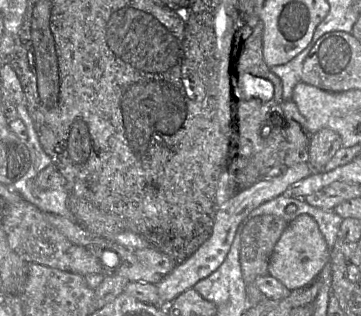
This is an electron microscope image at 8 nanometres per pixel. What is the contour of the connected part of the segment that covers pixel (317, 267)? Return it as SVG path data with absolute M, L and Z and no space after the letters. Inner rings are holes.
M303 214L289 223L276 243L269 260L268 274L292 291L318 278L329 260L330 248L318 223L312 216Z

